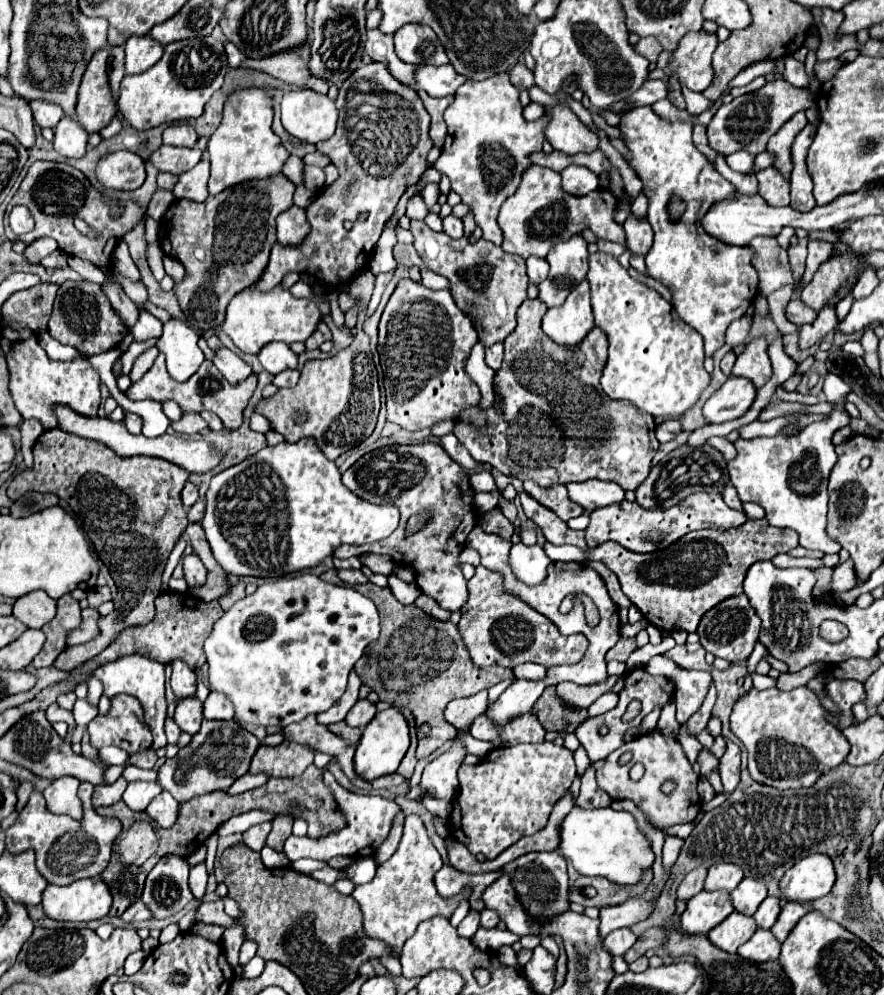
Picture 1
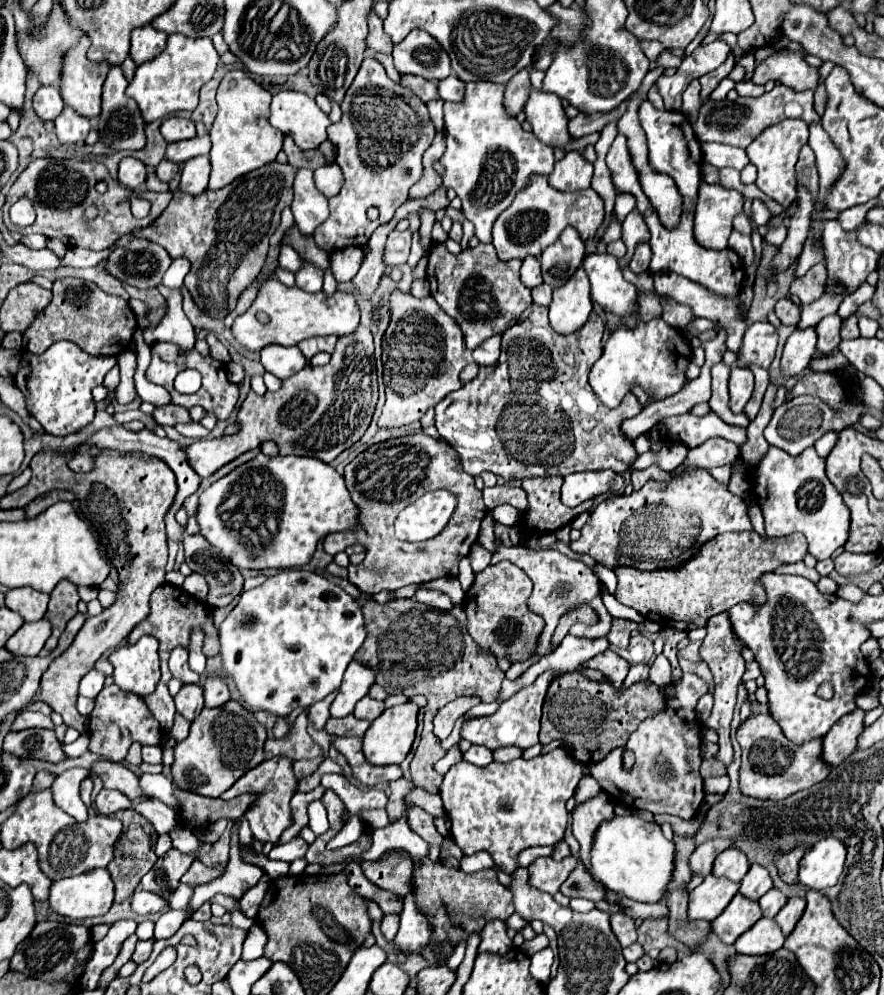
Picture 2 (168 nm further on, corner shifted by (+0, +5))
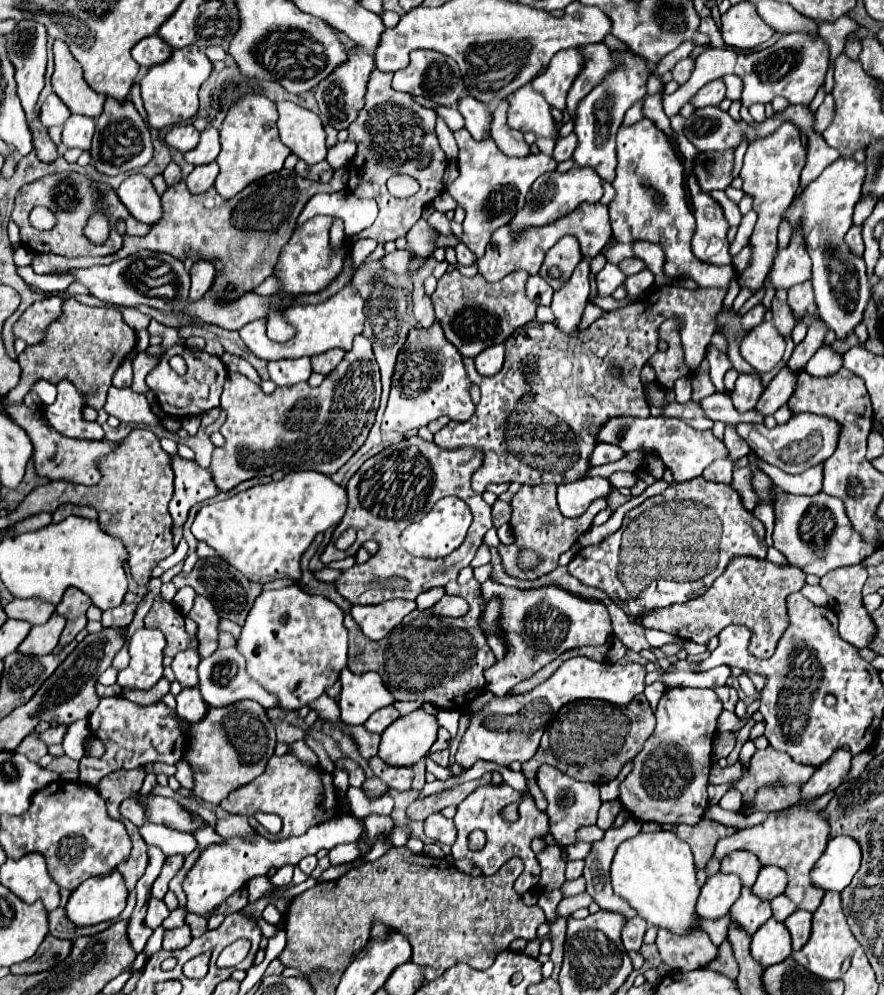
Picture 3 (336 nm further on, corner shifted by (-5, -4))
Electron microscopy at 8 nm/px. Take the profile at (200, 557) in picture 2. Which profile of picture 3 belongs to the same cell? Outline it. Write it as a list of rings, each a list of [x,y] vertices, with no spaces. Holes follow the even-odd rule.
[[[201,558],[195,564],[193,572],[187,574],[185,580],[187,580],[187,586],[191,586],[197,594],[201,594],[201,596],[205,596],[205,598],[209,598],[213,602],[215,612],[219,614],[219,618],[231,620],[231,622],[235,622],[239,626],[245,624],[245,618],[247,618],[255,598],[259,596],[259,592],[263,588],[259,582],[249,580],[237,568],[229,566],[229,562],[225,562],[221,558]]]

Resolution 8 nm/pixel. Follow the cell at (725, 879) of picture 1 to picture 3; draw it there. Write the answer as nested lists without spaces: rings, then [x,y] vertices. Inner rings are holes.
[[[737,850],[721,860],[721,870],[727,874],[737,874],[743,880],[743,886],[747,886],[747,888],[751,888],[755,884],[755,878],[761,868],[763,866],[761,866],[759,858],[749,850]]]

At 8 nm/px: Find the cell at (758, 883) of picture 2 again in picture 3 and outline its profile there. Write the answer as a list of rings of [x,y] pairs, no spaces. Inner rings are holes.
[[[763,866],[757,882],[753,884],[753,894],[757,894],[759,898],[767,898],[773,900],[775,896],[783,894],[787,886],[787,874],[783,870],[779,870],[777,866]]]

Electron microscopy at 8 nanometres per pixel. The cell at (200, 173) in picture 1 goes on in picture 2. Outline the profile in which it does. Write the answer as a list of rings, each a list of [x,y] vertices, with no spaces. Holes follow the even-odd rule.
[[[206,155],[190,159],[184,163],[178,189],[182,189],[182,193],[188,195],[200,195],[208,189],[208,175],[210,175],[210,161]]]

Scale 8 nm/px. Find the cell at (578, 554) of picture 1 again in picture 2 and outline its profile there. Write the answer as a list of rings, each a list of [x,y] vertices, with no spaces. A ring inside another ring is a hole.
[[[596,563],[596,571],[598,571],[598,579],[608,587],[608,591],[614,595],[614,591],[616,591],[616,575],[614,575],[614,571],[612,569],[608,569],[606,565],[600,565],[600,563]]]

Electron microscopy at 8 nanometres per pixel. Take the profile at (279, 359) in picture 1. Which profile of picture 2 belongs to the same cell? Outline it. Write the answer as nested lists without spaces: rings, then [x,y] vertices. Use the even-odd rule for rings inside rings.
[[[266,345],[260,353],[262,353],[264,369],[280,379],[288,379],[290,375],[298,373],[308,363],[298,347]]]

